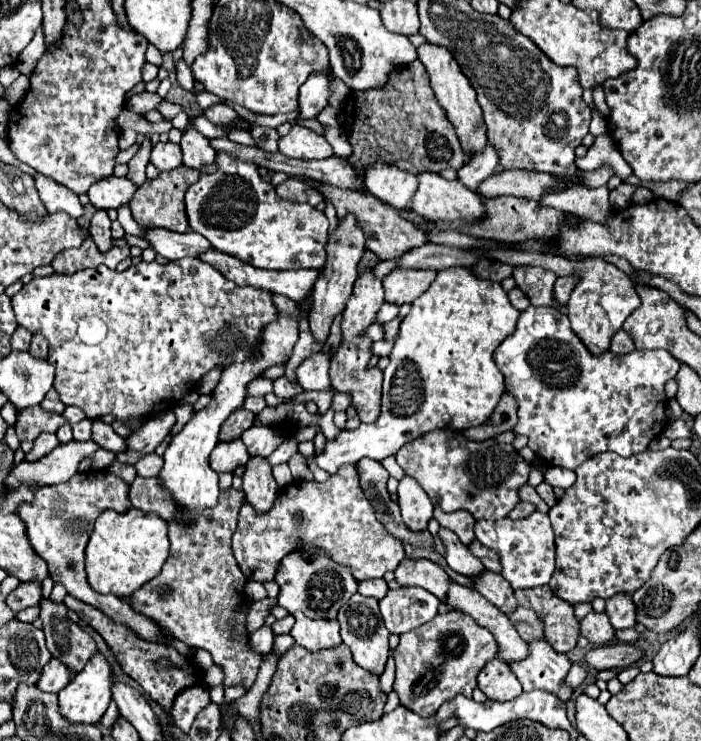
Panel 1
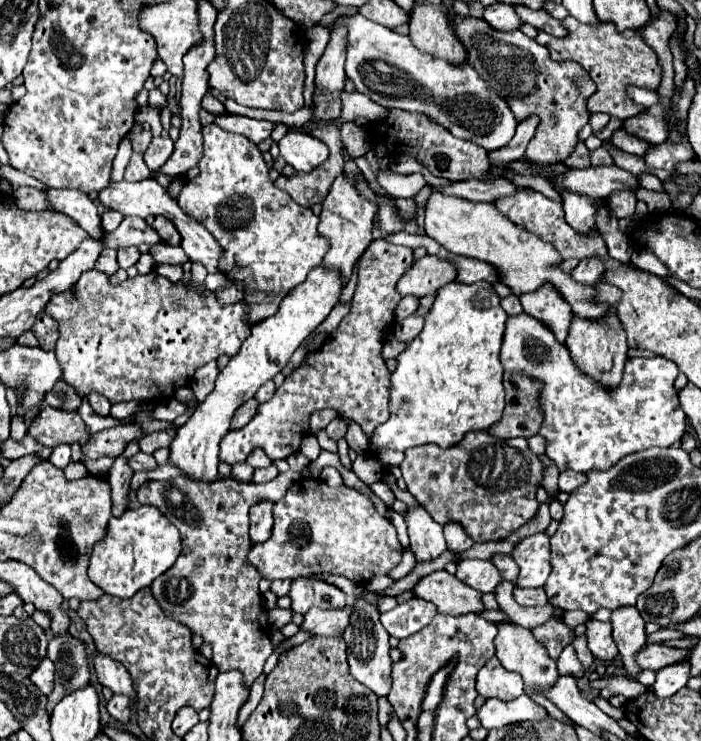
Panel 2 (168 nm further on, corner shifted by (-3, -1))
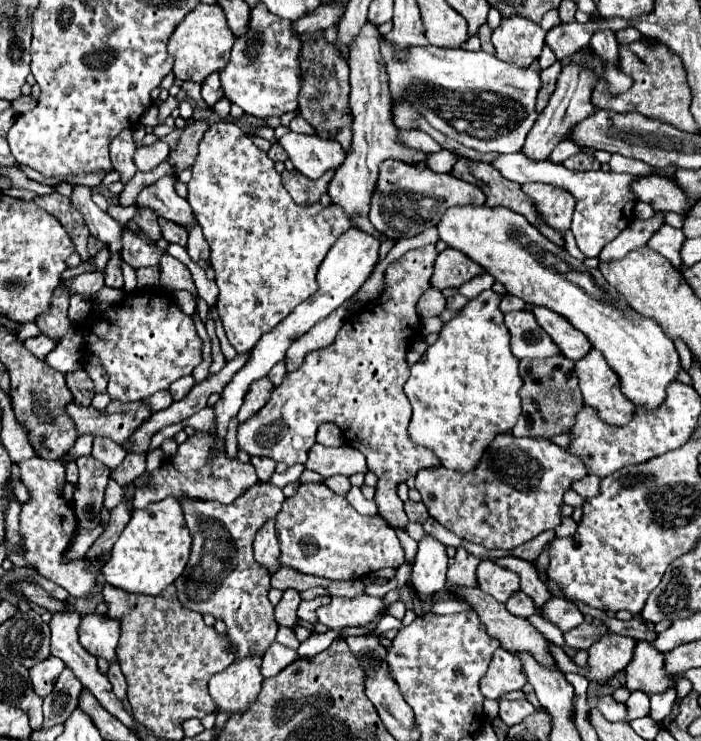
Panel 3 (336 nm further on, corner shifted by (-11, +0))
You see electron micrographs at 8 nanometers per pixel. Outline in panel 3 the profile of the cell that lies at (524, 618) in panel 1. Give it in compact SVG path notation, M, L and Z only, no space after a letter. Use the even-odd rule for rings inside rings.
M583 623L579 627L573 627L571 631L565 631L563 633L563 639L565 639L565 645L567 647L573 647L573 649L589 649L605 633L607 633L607 627L605 625L595 627L591 623Z

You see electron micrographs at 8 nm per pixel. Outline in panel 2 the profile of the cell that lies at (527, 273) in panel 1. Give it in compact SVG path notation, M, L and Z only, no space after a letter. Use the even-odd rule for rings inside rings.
M545 286L543 290L535 290L533 294L523 294L521 306L525 314L543 322L555 334L559 344L565 344L573 314L569 304L559 294L555 294L555 288Z

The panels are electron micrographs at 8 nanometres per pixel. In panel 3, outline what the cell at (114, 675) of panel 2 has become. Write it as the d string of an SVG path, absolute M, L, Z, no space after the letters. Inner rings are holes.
M85 615L79 625L81 645L95 657L107 663L119 663L115 647L119 643L119 623L107 615Z

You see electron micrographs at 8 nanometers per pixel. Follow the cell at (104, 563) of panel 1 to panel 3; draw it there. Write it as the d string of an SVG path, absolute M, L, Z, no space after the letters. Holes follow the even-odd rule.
M175 497L151 503L147 509L133 511L131 521L111 549L111 559L103 565L103 577L109 585L129 593L159 595L185 569L189 561L191 535L183 519L181 505Z

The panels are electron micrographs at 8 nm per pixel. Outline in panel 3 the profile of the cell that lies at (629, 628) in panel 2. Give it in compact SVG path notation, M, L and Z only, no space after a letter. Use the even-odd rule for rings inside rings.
M637 641L633 659L625 667L625 673L627 673L625 687L629 691L639 689L647 695L653 695L673 685L671 675L663 669L663 653L655 651L655 647L651 647L649 641Z

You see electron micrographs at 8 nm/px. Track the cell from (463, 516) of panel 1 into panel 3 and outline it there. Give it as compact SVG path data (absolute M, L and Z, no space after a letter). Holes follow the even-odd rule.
M457 547L455 563L447 571L447 585L449 587L475 587L475 569L479 565L479 559L473 557L467 549Z

